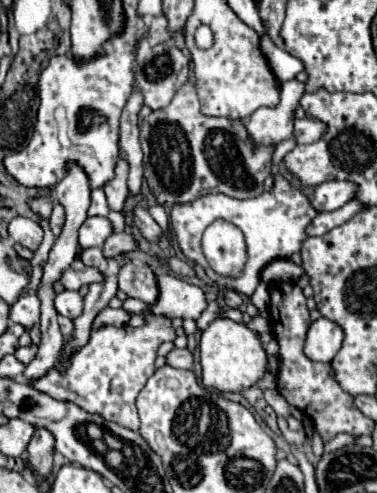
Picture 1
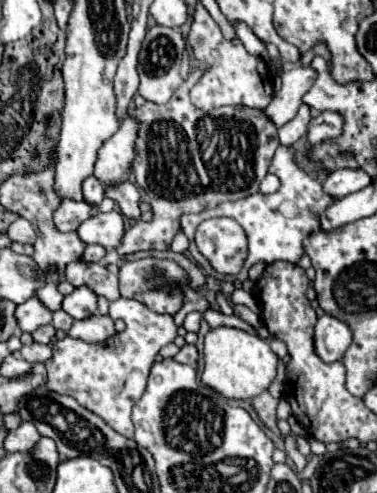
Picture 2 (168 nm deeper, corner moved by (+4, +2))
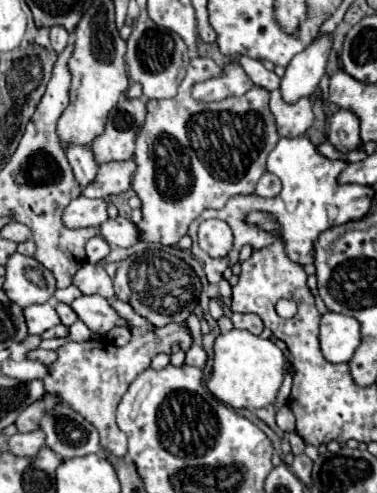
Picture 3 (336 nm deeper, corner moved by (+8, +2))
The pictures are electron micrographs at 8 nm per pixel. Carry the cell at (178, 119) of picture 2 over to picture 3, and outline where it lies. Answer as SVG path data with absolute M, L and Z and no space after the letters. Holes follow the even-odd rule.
M192 58L186 76L178 88L178 94L168 100L148 100L146 124L138 134L134 158L138 168L132 178L132 190L142 200L144 218L138 224L144 242L160 242L162 246L174 246L188 232L188 226L208 208L222 208L228 198L238 194L252 194L256 182L266 172L266 156L278 142L274 114L268 108L270 92L260 86L252 86L248 94L226 98L220 102L196 102L192 98L192 86L208 78L222 74L222 68L212 58ZM202 146L206 146L206 164L202 160Z

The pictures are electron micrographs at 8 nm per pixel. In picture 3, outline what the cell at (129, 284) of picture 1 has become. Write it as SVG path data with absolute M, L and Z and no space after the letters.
M144 250L118 262L114 276L114 292L118 300L128 302L142 318L154 326L166 326L170 322L184 322L196 308L202 292L202 282L196 272L182 260L164 250Z

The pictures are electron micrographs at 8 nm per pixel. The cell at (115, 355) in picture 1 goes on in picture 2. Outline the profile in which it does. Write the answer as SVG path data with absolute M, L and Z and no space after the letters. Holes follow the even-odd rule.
M120 298L110 304L110 318L122 318L126 330L114 334L112 338L96 344L80 342L68 334L62 340L56 340L52 346L52 358L46 362L48 370L48 388L56 394L66 394L78 400L80 406L98 414L106 420L116 432L132 438L134 424L130 418L132 406L140 400L146 390L146 380L150 366L154 364L156 354L162 346L170 344L176 338L176 324L170 314L156 314L148 306ZM64 348L64 350L62 350ZM72 348L72 350L70 350Z

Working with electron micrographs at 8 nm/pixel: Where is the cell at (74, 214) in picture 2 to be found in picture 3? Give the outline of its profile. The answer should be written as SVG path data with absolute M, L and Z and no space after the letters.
M78 196L76 200L72 200L62 216L64 224L68 228L84 228L84 226L100 226L108 220L108 212L106 212L106 200L98 198L86 198L86 196Z

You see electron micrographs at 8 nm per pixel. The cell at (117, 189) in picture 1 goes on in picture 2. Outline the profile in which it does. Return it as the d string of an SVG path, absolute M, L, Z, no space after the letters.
M128 116L120 130L104 142L104 146L98 150L98 160L94 166L94 176L106 186L118 186L120 182L128 180L134 160L134 140L138 132L136 118Z

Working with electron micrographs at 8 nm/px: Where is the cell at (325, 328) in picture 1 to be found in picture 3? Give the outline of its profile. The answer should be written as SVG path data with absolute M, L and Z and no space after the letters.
M326 312L320 322L320 346L328 362L350 362L360 346L358 320L336 312Z

